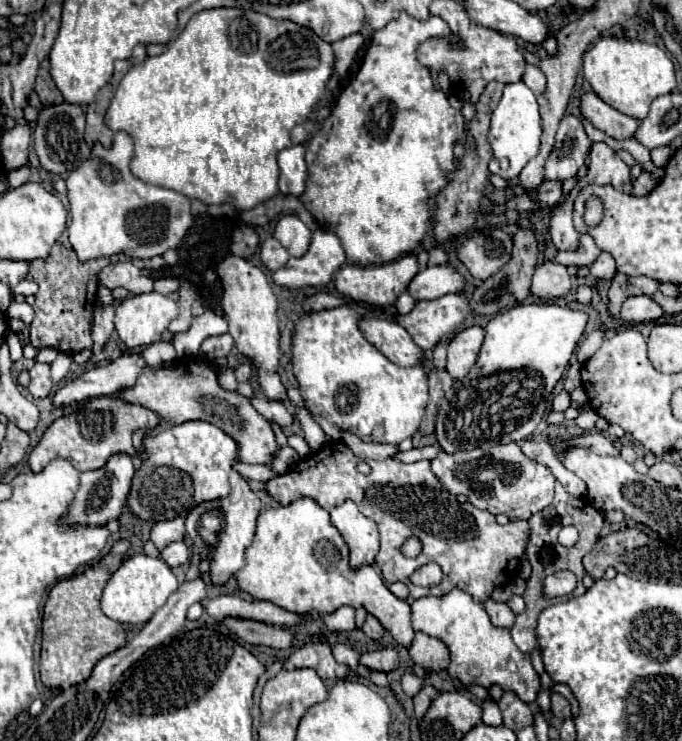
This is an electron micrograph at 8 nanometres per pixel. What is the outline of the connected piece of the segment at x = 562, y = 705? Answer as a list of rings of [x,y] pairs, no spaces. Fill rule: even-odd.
[[[551,691],[551,713],[557,719],[567,719],[567,717],[571,717],[571,703],[561,693]]]

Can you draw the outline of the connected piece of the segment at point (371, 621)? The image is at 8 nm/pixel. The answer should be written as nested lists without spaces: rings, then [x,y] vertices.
[[[367,615],[367,619],[365,619],[365,623],[363,623],[363,633],[365,635],[369,635],[369,637],[373,637],[373,639],[377,639],[377,637],[383,637],[383,633],[385,633],[385,629],[383,629],[383,625],[373,617],[373,615]]]

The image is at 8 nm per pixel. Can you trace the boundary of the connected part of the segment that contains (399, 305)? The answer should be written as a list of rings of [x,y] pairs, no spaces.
[[[401,293],[399,297],[397,297],[397,301],[395,301],[395,309],[401,313],[401,315],[405,315],[405,313],[409,313],[413,307],[415,307],[415,299],[409,295],[409,293]]]

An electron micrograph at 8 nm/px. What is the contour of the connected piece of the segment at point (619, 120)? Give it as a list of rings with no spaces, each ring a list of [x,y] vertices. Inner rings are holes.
[[[587,91],[579,97],[579,111],[585,119],[591,121],[591,125],[599,131],[605,131],[613,139],[629,139],[637,131],[639,121],[623,115],[621,111],[607,105],[603,99],[599,99],[593,91]]]

